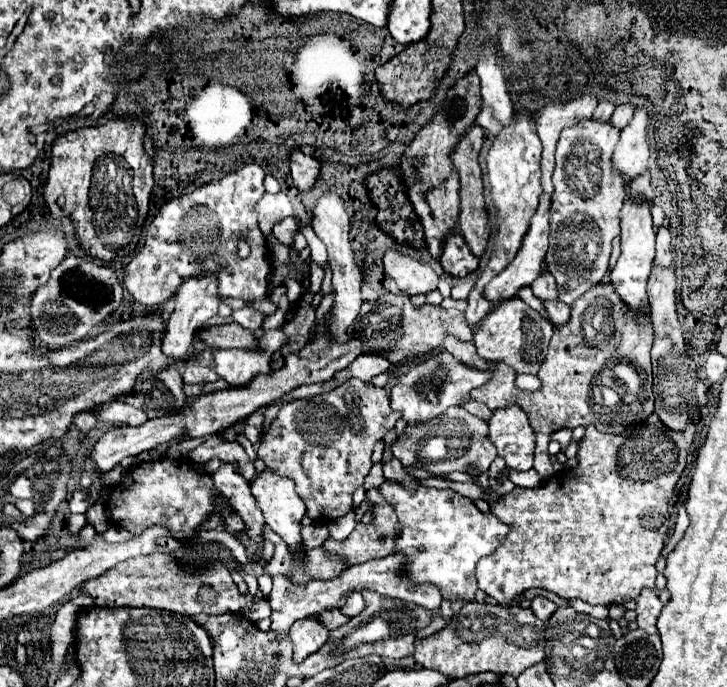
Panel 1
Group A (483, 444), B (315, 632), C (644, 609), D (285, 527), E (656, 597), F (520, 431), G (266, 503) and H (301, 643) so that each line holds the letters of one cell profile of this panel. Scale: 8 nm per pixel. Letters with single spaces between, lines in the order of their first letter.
A
B H
C E
D G
F

